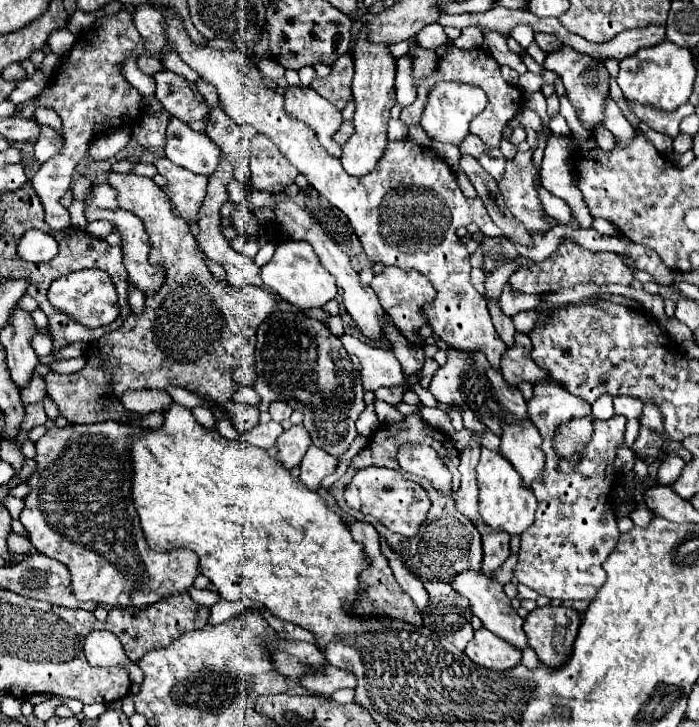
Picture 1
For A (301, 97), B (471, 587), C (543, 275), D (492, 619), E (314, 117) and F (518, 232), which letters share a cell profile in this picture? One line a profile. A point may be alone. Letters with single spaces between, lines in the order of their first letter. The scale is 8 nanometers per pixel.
A E
B D
C
F

